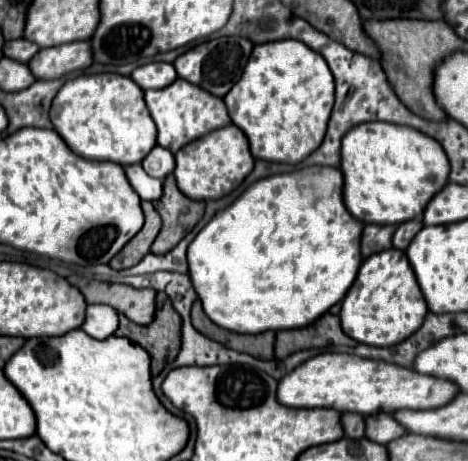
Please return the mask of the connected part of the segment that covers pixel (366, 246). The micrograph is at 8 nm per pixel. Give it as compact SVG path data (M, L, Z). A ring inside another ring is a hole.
M366 225L362 235L362 257L370 257L378 251L392 247L392 235L396 227L380 227L380 225Z

